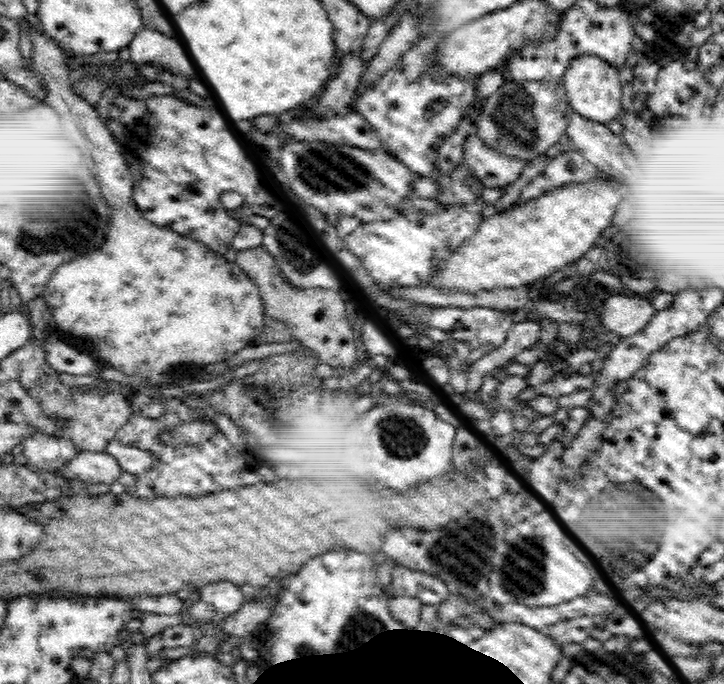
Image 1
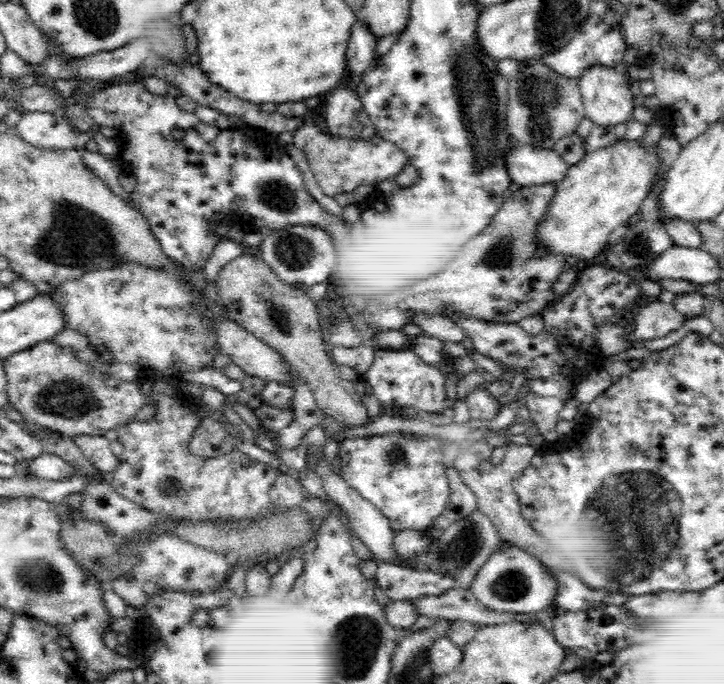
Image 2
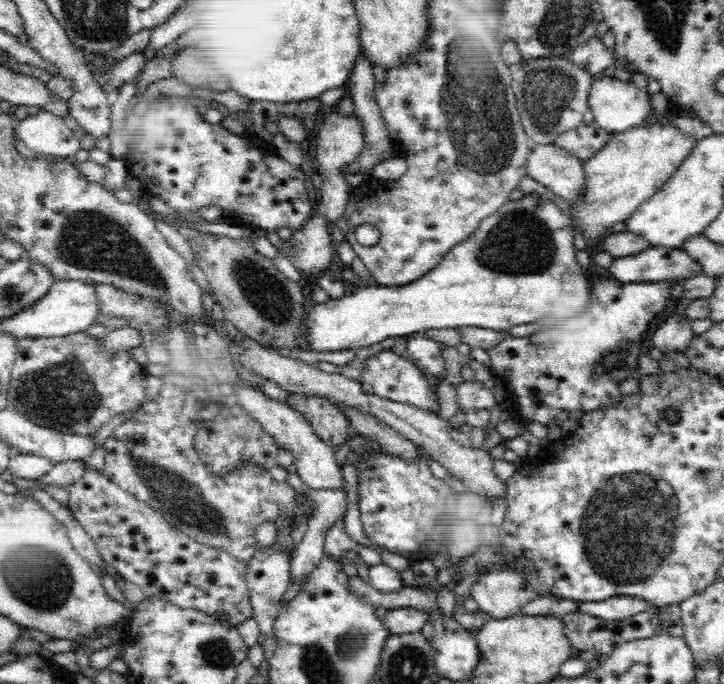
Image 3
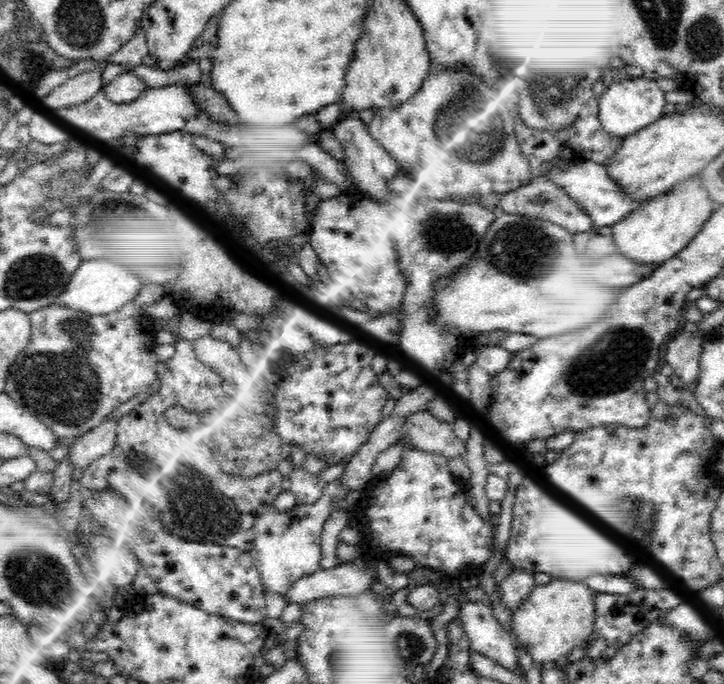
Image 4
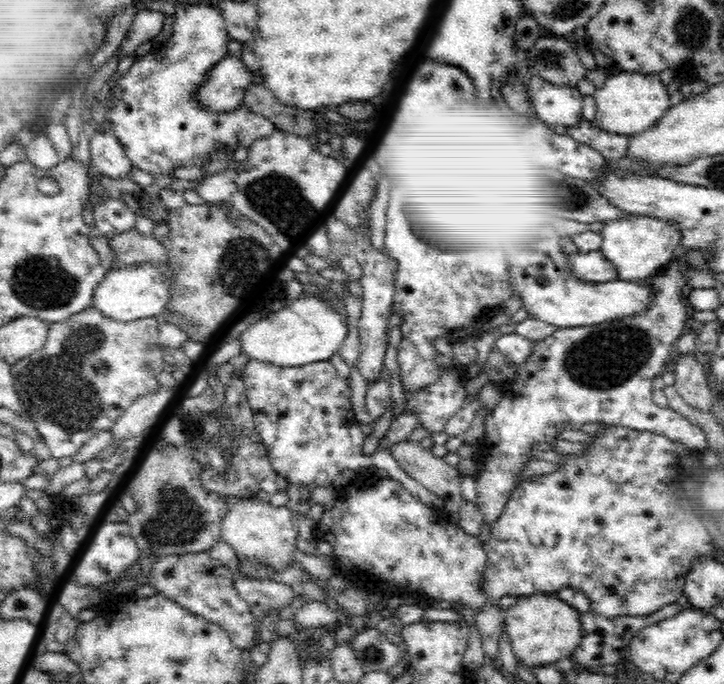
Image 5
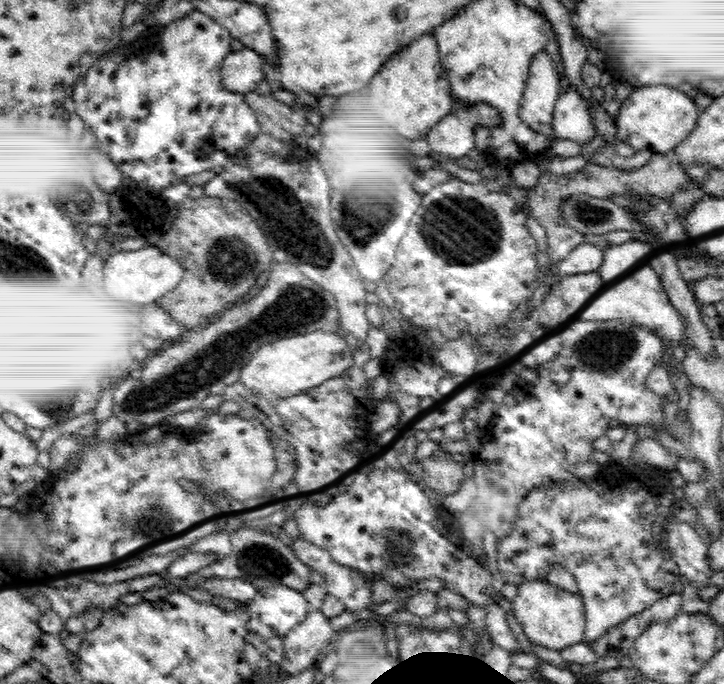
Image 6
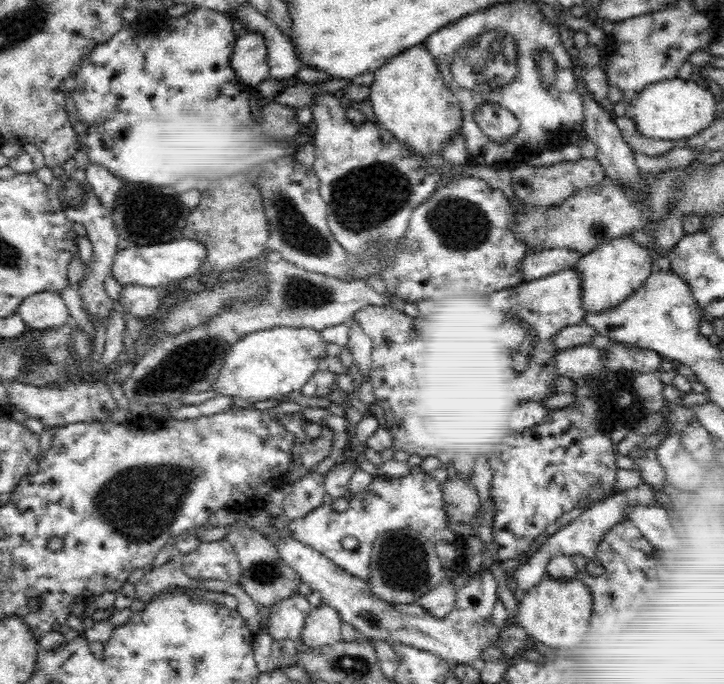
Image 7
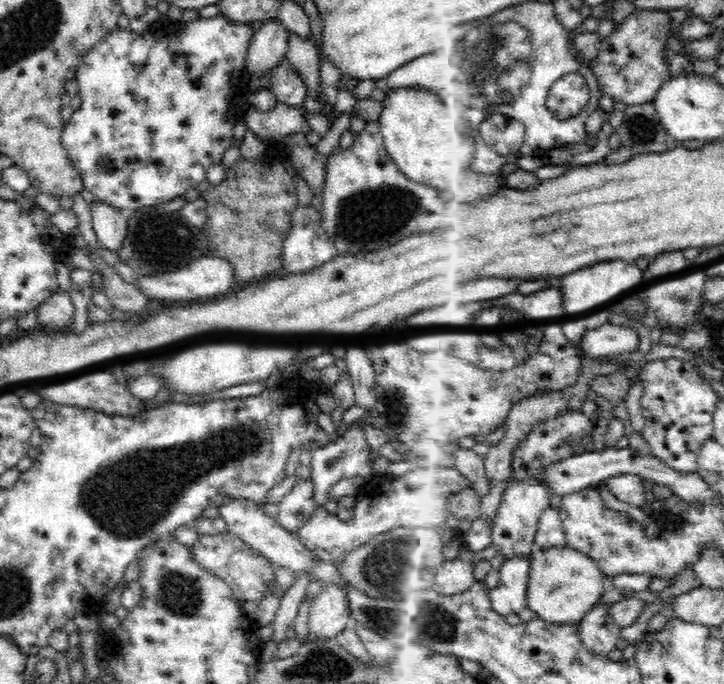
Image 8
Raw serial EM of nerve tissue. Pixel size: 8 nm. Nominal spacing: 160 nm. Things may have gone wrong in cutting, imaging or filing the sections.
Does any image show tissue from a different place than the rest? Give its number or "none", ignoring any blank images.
none

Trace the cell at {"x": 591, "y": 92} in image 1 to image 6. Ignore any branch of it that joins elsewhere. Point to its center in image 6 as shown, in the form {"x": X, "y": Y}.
{"x": 653, "y": 119}

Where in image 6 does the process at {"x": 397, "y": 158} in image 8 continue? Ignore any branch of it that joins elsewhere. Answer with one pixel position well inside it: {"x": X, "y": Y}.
{"x": 411, "y": 94}

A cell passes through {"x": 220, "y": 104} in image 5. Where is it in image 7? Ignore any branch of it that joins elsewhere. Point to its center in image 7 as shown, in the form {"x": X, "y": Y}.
{"x": 249, "y": 58}

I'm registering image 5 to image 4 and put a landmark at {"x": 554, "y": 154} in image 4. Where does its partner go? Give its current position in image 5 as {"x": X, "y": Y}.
{"x": 546, "y": 144}

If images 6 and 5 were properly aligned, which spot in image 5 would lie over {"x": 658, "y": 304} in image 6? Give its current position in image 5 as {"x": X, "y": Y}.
{"x": 661, "y": 315}

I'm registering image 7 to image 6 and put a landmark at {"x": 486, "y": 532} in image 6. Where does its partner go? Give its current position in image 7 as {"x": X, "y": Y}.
{"x": 491, "y": 542}

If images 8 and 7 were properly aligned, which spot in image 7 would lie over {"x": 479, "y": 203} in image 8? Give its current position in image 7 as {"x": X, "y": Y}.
{"x": 478, "y": 196}

